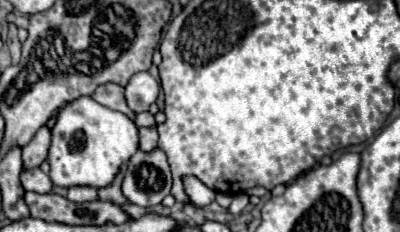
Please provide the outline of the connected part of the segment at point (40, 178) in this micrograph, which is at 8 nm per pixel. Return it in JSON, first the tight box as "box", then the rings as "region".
{"box":[20,168,52,194],"region":[[[30,168],[28,172],[20,174],[20,182],[24,190],[46,194],[52,190],[52,180],[48,174],[44,174],[40,168]]]}

